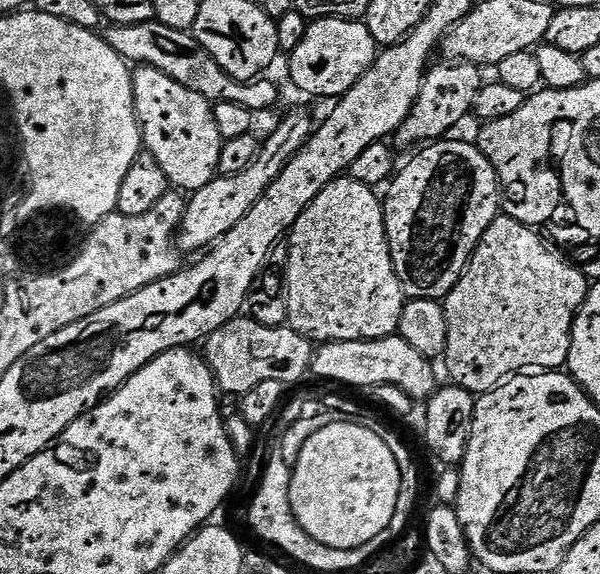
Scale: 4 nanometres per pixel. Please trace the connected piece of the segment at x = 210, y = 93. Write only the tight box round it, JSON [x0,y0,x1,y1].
[103,18,279,112]

